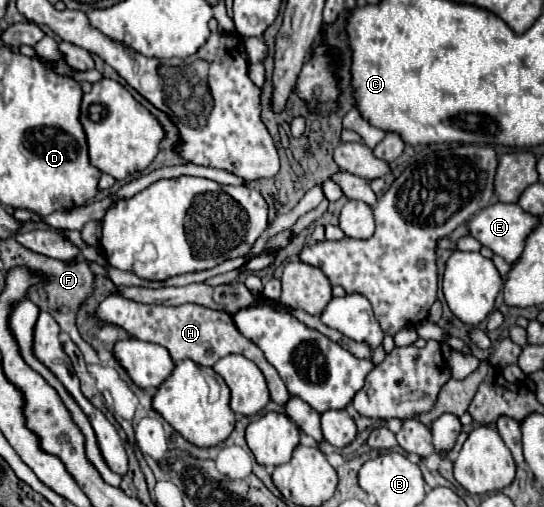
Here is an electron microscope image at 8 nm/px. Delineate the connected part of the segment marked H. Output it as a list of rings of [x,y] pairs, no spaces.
[[[108,296],[94,310],[94,318],[100,324],[108,322],[108,324],[124,328],[136,340],[154,342],[154,344],[164,346],[170,352],[170,358],[174,362],[190,358],[200,366],[214,366],[220,358],[228,356],[228,354],[246,356],[248,360],[252,360],[262,370],[262,374],[266,378],[266,384],[268,384],[270,400],[274,400],[276,404],[284,404],[290,396],[282,378],[278,376],[276,368],[264,358],[264,352],[254,342],[250,342],[248,338],[244,338],[238,332],[232,316],[228,312],[210,310],[210,308],[204,308],[204,306],[198,306],[198,304],[158,306],[158,304],[138,304],[134,300],[126,300],[126,298],[120,298],[120,296]]]

